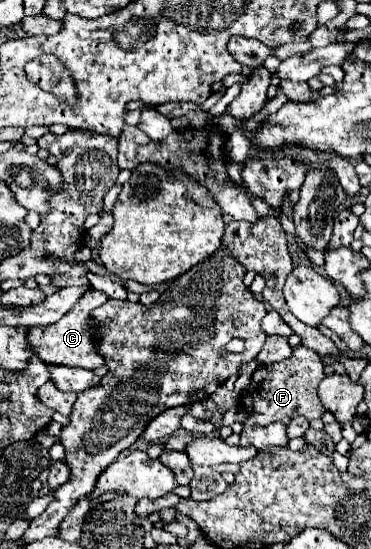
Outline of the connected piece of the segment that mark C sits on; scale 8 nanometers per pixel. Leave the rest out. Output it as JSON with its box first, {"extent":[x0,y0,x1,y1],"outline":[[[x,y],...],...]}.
{"extent":[28,288,104,370],"outline":[[[90,288],[58,322],[48,326],[34,326],[28,330],[28,344],[30,350],[46,364],[58,364],[58,366],[72,366],[72,368],[83,368],[94,370],[104,364],[104,358],[96,354],[96,338],[94,338],[94,326],[90,320],[90,312],[98,306],[96,296],[100,290]]]}

